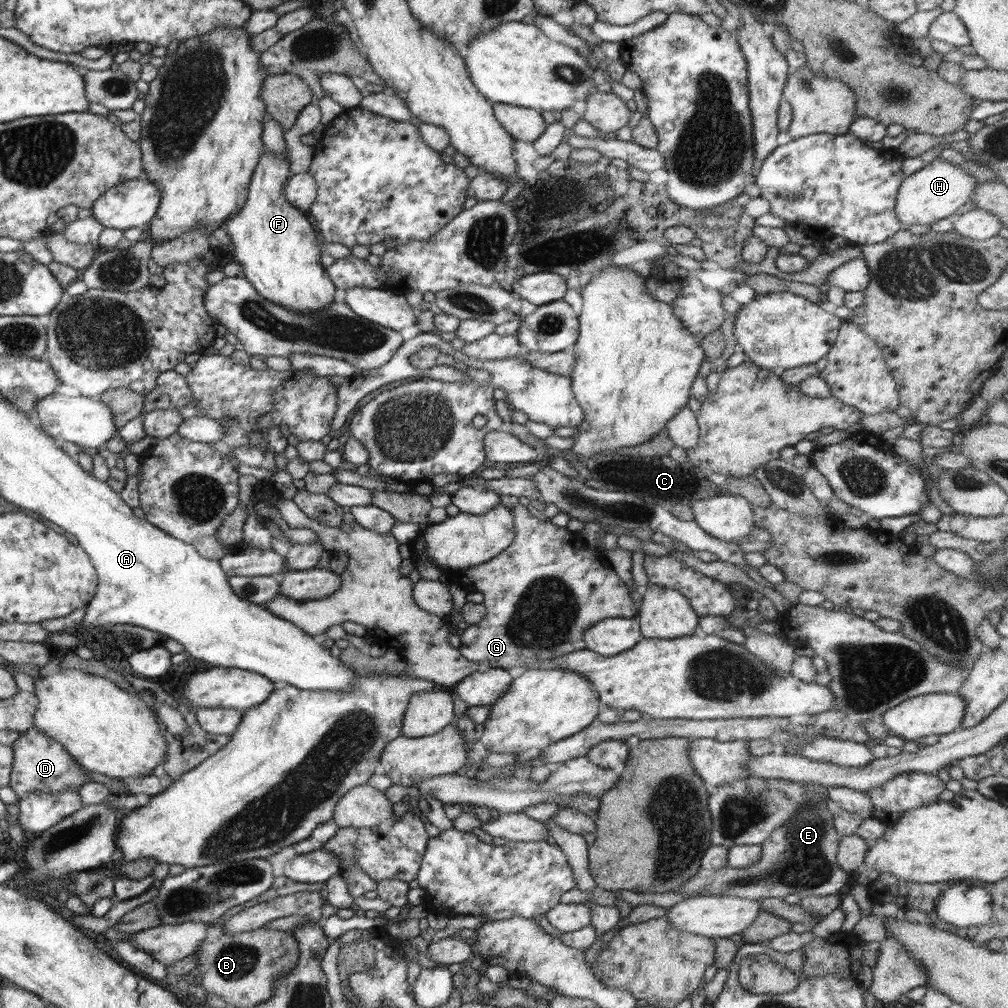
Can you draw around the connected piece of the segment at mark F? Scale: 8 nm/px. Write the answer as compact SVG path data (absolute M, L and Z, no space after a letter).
M264 146L264 154L256 165L255 177L252 178L251 193L248 202L235 218L224 225L225 232L231 238L231 260L242 266L241 275L250 280L260 297L283 306L286 310L293 310L299 314L318 312L335 302L335 285L331 282L328 273L320 263L320 242L312 228L307 214L296 207L292 207L284 195L284 184L292 176L288 159L288 148L282 155L274 155Z

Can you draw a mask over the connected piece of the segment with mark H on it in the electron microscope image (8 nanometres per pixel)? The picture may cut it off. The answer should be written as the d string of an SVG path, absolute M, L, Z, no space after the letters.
M938 158L918 170L918 173L902 180L896 199L896 217L904 228L912 225L928 227L940 220L951 218L960 207L970 202L969 198L978 188L978 183L976 178L964 172L962 166Z

